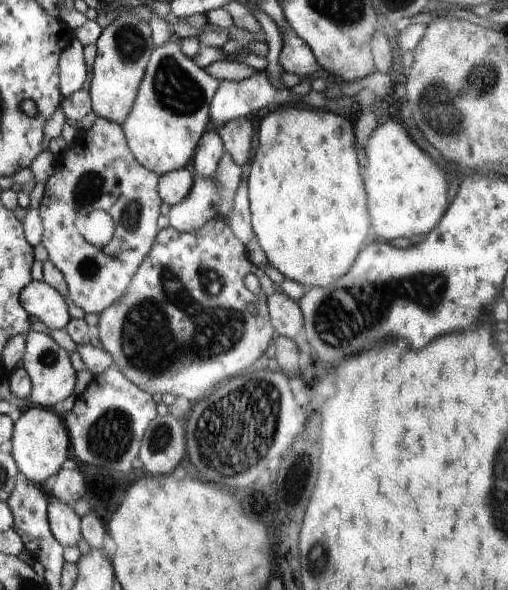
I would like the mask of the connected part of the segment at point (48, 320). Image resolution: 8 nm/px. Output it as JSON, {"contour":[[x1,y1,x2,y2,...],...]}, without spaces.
{"contour":[[32,279,19,294,19,301,32,320,40,320,48,328,64,330,70,322,65,298,44,280]]}

